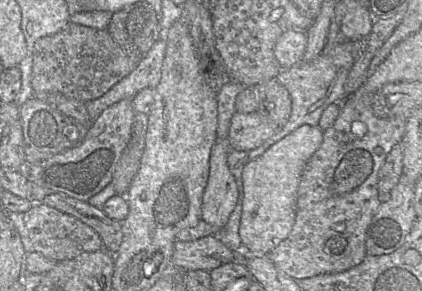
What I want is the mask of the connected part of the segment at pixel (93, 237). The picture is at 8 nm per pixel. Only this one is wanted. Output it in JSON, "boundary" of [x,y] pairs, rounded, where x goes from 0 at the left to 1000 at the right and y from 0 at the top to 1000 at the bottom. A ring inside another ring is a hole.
{"boundary":[[[85,698],[57,732],[57,770],[69,801],[78,863],[130,900],[182,883],[204,866],[244,852],[239,814],[187,753],[149,732],[111,701]]]}

